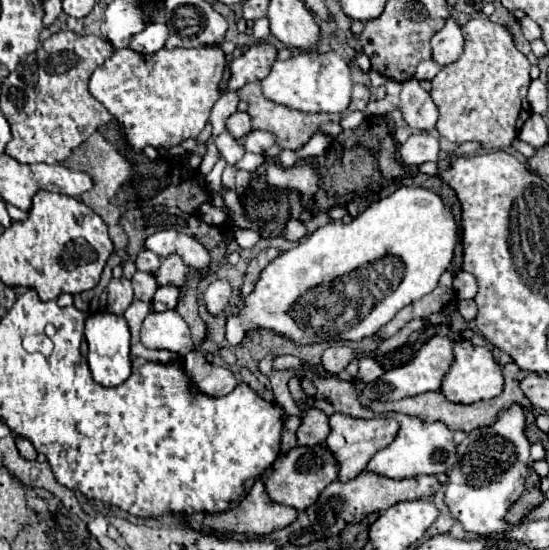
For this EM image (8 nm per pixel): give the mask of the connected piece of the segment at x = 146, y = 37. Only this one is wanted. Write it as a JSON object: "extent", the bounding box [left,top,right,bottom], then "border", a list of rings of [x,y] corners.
{"extent":[128,22,168,54],"border":[[[152,22],[142,32],[138,32],[138,36],[130,38],[128,48],[134,52],[140,52],[140,54],[150,54],[150,52],[160,50],[166,40],[168,40],[168,28],[164,24]]]}

